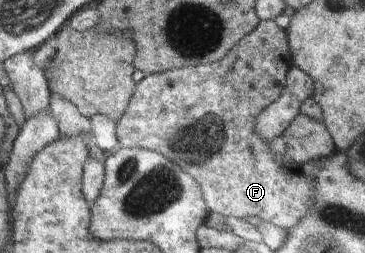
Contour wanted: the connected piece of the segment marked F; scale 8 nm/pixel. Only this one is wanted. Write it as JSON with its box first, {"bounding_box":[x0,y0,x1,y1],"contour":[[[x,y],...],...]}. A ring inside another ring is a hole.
{"bounding_box":[116,21,325,230],"contour":[[[259,21],[220,61],[194,67],[181,67],[146,75],[136,83],[127,110],[116,122],[121,147],[157,151],[187,171],[200,184],[210,213],[238,219],[257,216],[289,230],[316,206],[316,178],[325,158],[299,164],[286,154],[271,153],[269,144],[256,132],[256,118],[285,88],[286,74],[292,64],[286,31],[275,21]]]}

